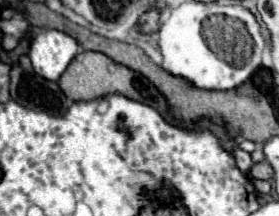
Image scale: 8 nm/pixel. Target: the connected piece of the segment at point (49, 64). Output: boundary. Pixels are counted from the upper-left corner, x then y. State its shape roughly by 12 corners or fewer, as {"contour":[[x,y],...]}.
{"contour":[[62,31],[38,35],[32,67],[58,81],[78,53]]}

